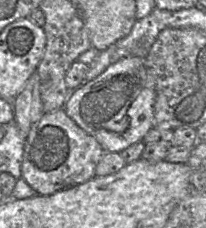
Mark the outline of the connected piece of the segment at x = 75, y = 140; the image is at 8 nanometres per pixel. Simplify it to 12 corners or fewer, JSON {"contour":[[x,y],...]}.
{"contour":[[64,108],[24,143],[23,178],[39,195],[82,184],[105,153]]}

